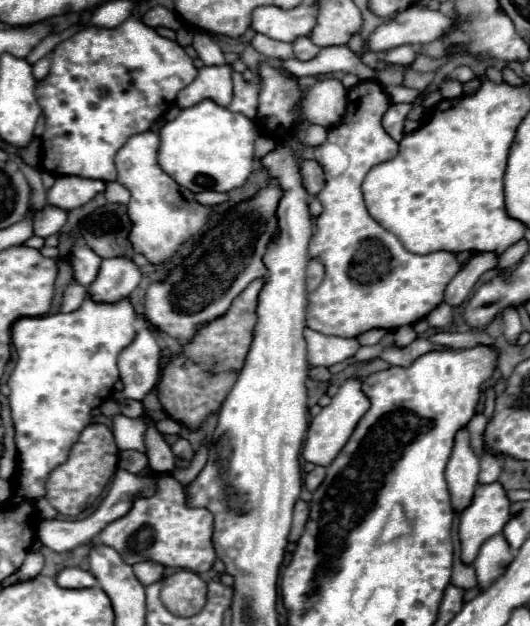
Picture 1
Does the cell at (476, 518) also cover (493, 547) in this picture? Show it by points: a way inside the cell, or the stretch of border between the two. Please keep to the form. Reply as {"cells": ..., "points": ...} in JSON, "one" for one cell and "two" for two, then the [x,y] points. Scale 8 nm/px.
{"cells":"two","points":[[473,565],[474,560],[478,557],[482,544],[484,544],[484,542],[486,542],[488,538],[492,538],[492,536],[502,533]]}

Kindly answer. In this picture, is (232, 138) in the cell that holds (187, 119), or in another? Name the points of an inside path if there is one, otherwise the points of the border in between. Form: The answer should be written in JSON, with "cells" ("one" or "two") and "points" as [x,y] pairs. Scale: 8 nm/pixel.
{"cells":"one","points":[[212,128]]}

